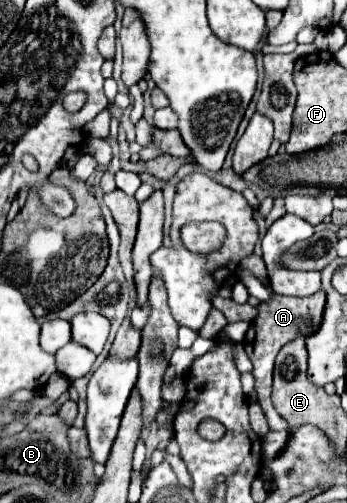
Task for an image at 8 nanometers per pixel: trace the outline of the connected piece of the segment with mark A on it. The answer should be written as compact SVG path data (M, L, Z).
M320 289L318 293L310 295L310 297L284 297L284 295L272 295L272 299L268 303L260 305L260 313L258 317L250 323L250 329L246 333L246 347L252 349L250 361L254 365L252 375L256 377L256 393L258 393L258 403L268 419L268 425L272 431L284 431L288 429L286 421L282 421L282 417L278 417L276 409L272 407L270 401L270 393L272 393L272 369L274 369L274 359L280 351L282 345L286 345L288 341L292 341L296 335L310 335L318 329L320 321L322 321L322 311L324 311L324 301L326 295Z

